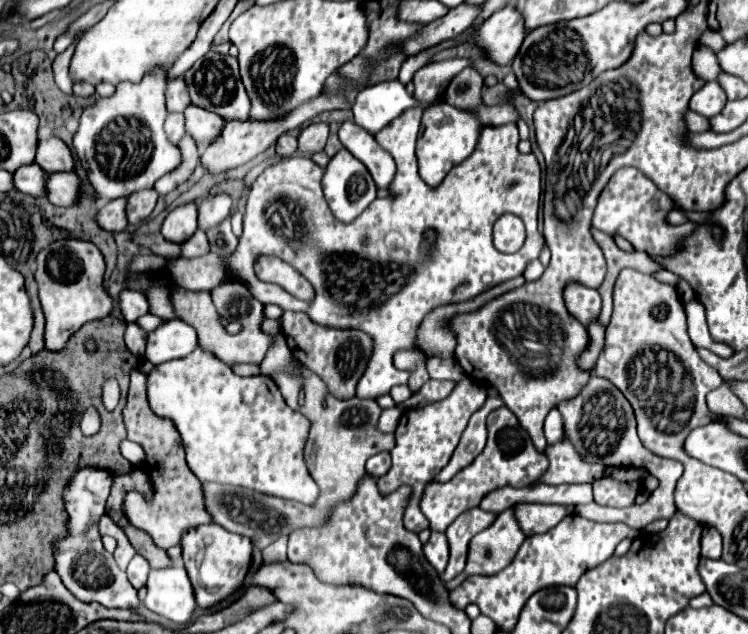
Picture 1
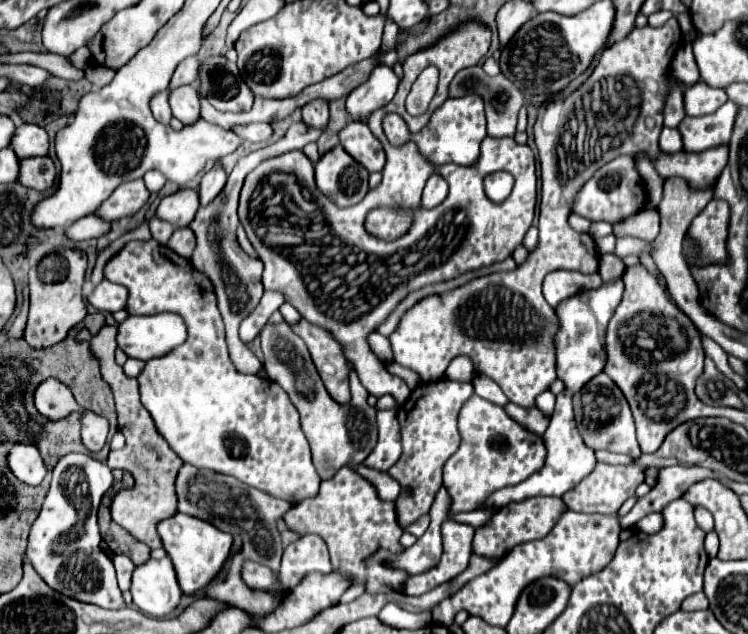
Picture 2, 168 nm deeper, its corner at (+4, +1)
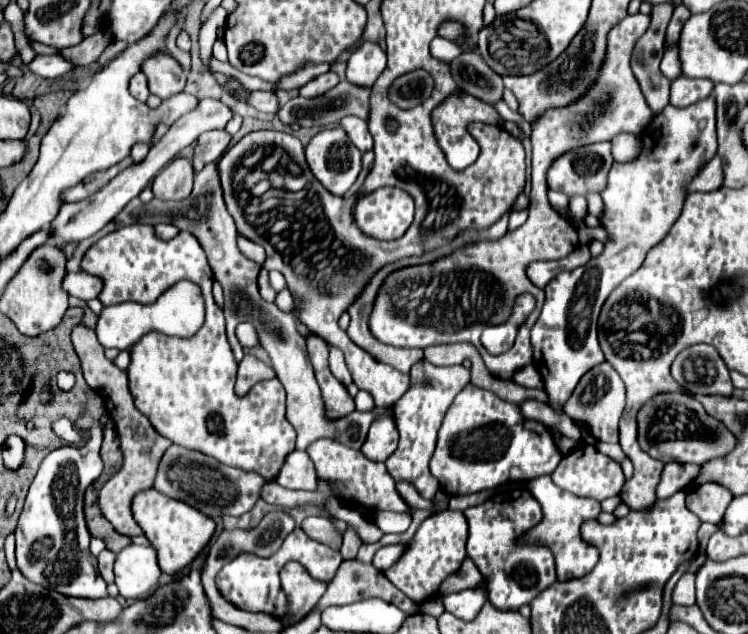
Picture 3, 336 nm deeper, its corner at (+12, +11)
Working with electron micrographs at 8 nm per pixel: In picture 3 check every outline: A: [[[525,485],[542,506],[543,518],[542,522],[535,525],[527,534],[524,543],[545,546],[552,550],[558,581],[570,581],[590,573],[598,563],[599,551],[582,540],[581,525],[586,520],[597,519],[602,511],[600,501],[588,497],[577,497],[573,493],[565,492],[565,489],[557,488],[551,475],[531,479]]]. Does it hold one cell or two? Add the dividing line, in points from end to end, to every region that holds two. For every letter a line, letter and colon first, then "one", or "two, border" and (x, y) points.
A: one

